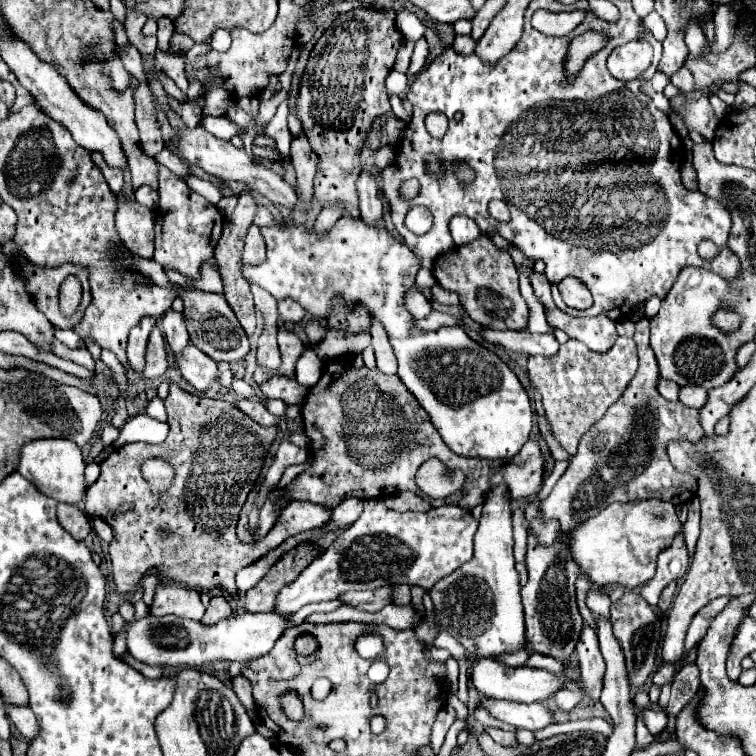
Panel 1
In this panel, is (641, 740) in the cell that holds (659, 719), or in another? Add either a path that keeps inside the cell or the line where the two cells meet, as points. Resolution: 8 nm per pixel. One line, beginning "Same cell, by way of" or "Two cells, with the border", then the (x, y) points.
Two cells, with the border (641, 718), (644, 721), (646, 728), (648, 728), (648, 730), (650, 731), (650, 734), (655, 735)

